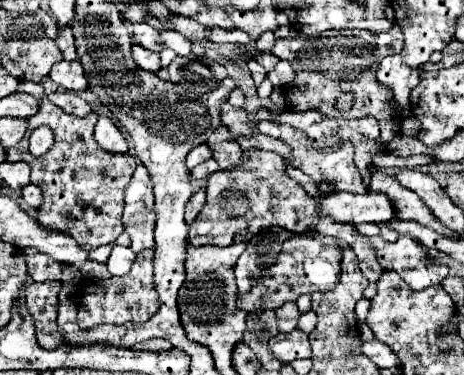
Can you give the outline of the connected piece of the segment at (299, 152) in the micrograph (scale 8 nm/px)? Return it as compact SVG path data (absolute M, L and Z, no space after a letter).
M272 120L260 122L258 130L262 134L270 134L274 138L280 138L282 142L288 142L288 146L294 152L294 158L290 160L290 164L300 168L304 174L308 174L316 184L320 184L322 178L328 178L328 180L334 182L336 190L354 192L354 194L366 192L366 188L362 184L362 178L360 178L360 172L358 172L358 168L354 164L354 148L352 148L352 144L340 144L338 148L314 148L312 142L308 140L308 136L302 130L296 130L292 126L282 126L282 124L276 124Z

